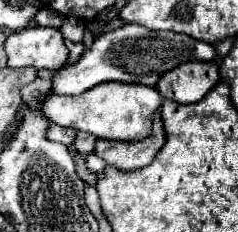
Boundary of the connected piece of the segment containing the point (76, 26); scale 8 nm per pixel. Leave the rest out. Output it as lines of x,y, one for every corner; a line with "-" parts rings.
67,17
61,26
61,32
65,39
71,40
74,43
80,43
83,39
85,27
84,21

